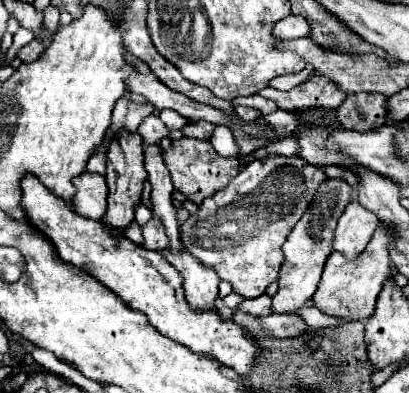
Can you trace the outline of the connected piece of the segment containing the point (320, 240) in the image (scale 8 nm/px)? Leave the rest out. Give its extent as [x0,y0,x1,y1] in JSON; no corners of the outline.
[273,179,351,313]

